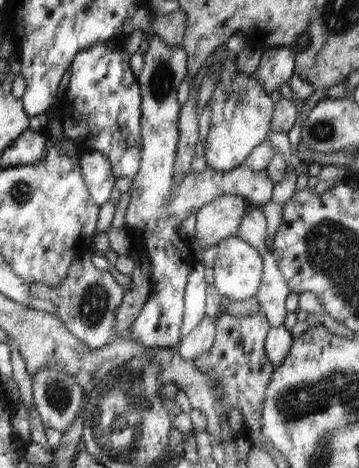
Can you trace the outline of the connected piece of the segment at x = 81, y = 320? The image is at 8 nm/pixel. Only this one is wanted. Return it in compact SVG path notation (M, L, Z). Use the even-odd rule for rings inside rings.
M88 251L85 257L75 260L62 284L57 287L38 283L30 284L29 289L33 298L49 299L57 305L56 315L77 340L81 340L89 348L100 348L118 338L113 334L114 315L126 291L108 269L97 269L91 256Z

